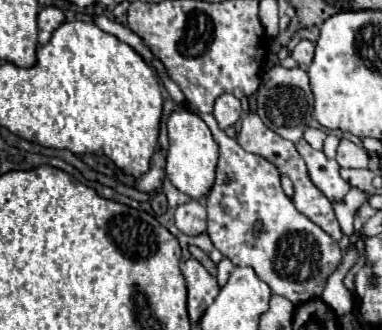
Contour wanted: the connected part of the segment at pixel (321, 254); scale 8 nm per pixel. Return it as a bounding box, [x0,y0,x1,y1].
[94,16,342,306]

